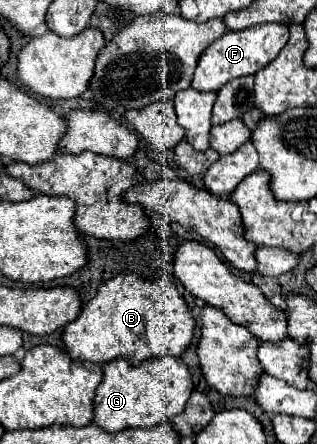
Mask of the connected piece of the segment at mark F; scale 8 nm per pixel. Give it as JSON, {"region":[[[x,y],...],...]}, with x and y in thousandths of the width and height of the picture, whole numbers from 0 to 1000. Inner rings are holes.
{"region":[[[861,50],[754,72],[716,72],[697,86],[685,86],[659,108],[647,108],[647,117],[628,126],[603,194],[621,203],[685,207],[710,185],[735,176],[804,167],[811,158],[823,158],[830,149],[842,149],[855,135],[874,131],[880,113],[905,99],[905,90],[912,90],[905,54],[861,54]]]}

